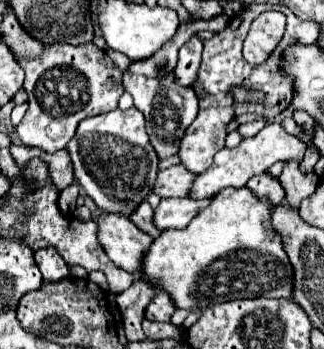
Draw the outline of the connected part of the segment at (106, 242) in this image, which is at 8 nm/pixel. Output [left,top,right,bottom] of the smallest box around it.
[97,214,153,278]

